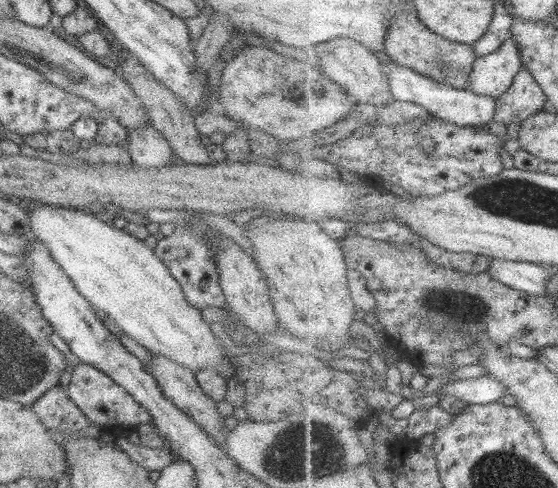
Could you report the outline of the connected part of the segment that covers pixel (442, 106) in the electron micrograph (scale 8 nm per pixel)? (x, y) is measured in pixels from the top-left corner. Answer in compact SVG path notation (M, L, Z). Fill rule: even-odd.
M383 58L383 71L388 77L390 92L394 100L413 102L427 108L434 116L461 127L474 127L482 123L492 124L496 112L496 98L480 96L475 92L460 90L453 86L442 84L394 61Z

